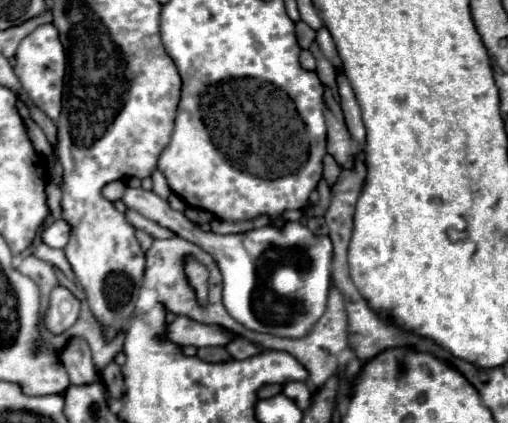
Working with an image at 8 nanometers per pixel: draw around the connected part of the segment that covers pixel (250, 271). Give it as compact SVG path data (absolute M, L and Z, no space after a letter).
M125 187L121 201L127 205L127 209L139 211L147 219L159 223L161 227L167 227L175 231L179 237L199 245L217 261L223 275L223 305L229 311L229 315L239 323L243 323L247 329L253 329L259 333L273 333L281 337L303 337L317 321L313 319L313 313L325 311L329 283L331 283L329 267L333 259L333 243L329 237L319 237L311 233L305 225L295 221L289 221L285 229L261 227L261 229L251 229L247 233L237 233L237 235L217 235L217 233L207 233L197 229L181 211L173 211L169 203L157 197L153 191Z

